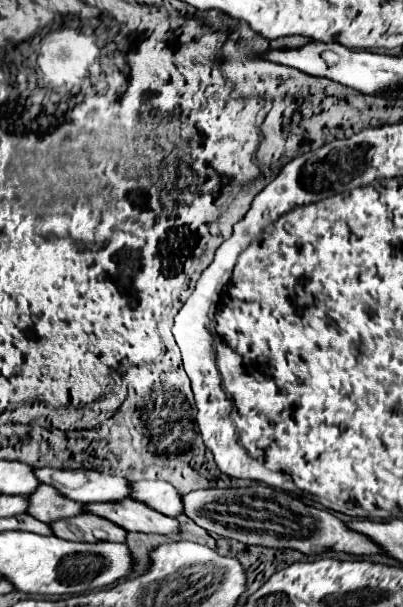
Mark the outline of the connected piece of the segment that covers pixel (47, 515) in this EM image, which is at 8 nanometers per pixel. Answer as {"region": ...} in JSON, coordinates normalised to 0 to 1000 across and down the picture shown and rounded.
{"region":[[[117,797],[97,801],[77,814],[72,824],[77,824],[72,847],[107,857],[107,860],[136,860],[151,853],[216,847],[211,830],[191,830],[191,824],[171,824],[166,817],[146,817],[146,811],[136,804],[122,804]]]}

